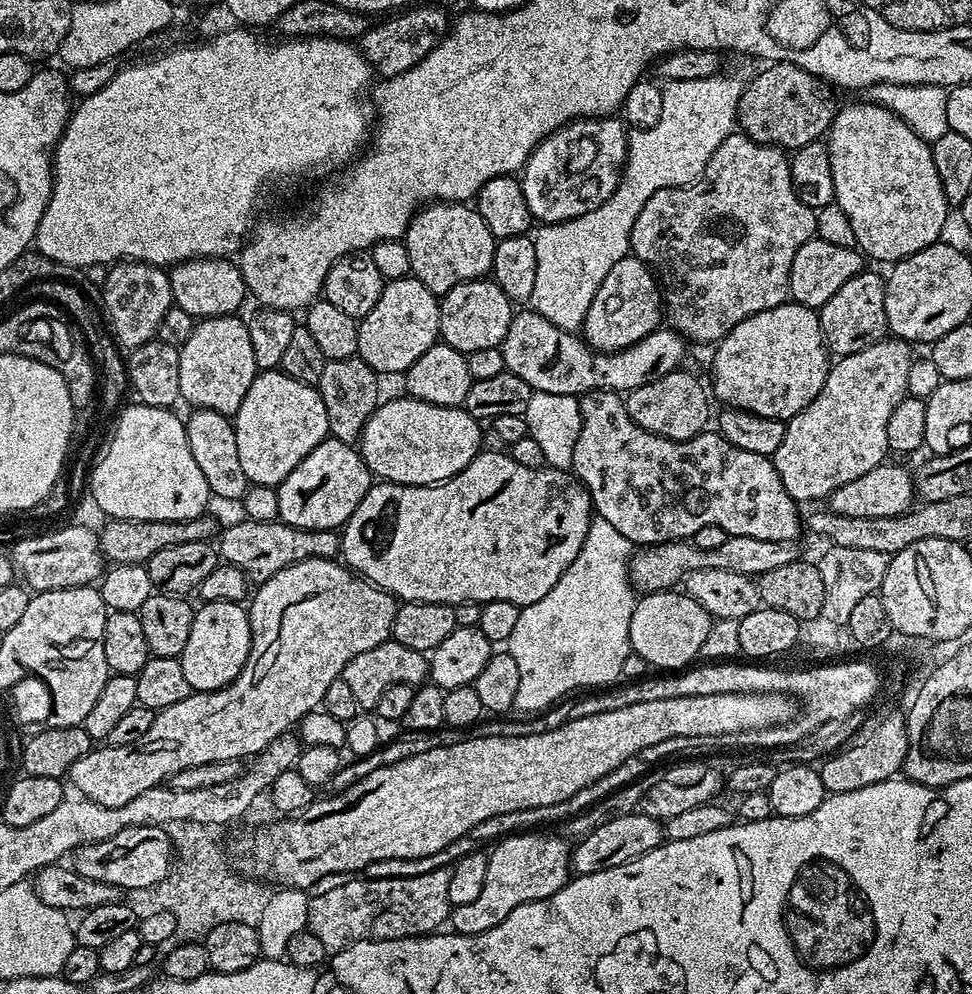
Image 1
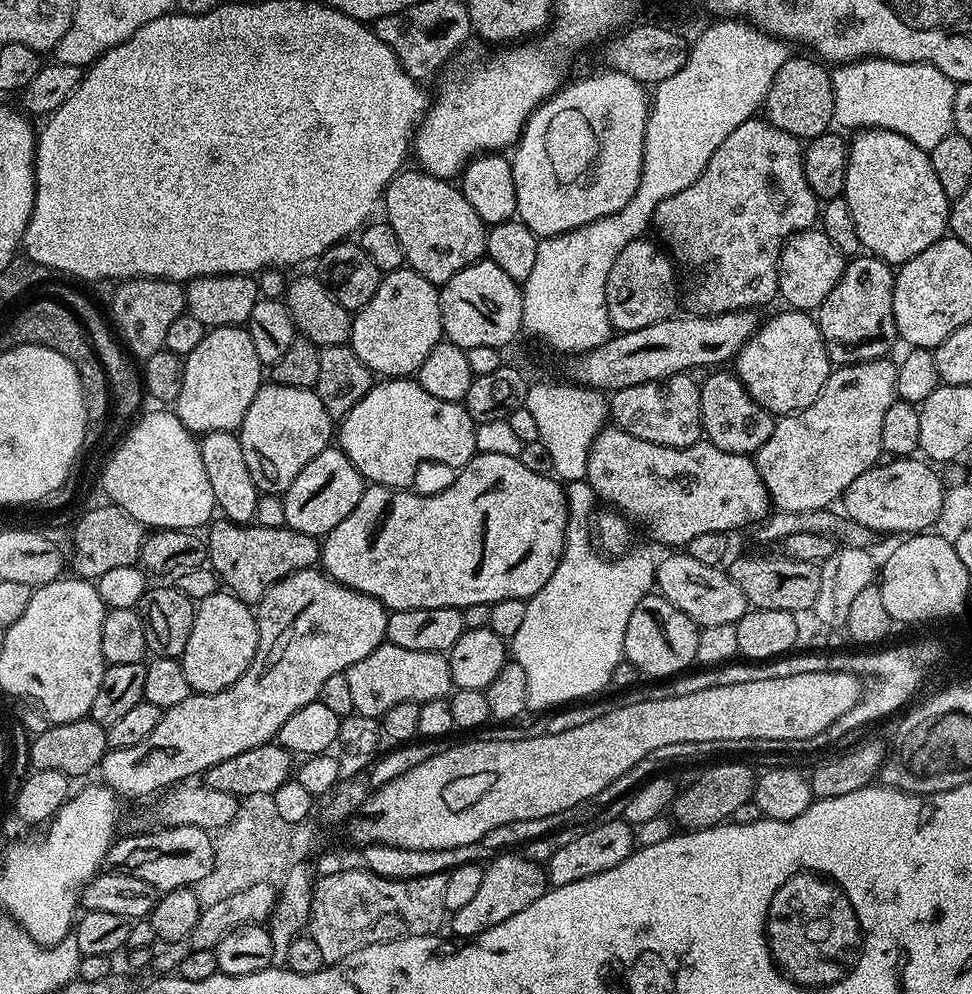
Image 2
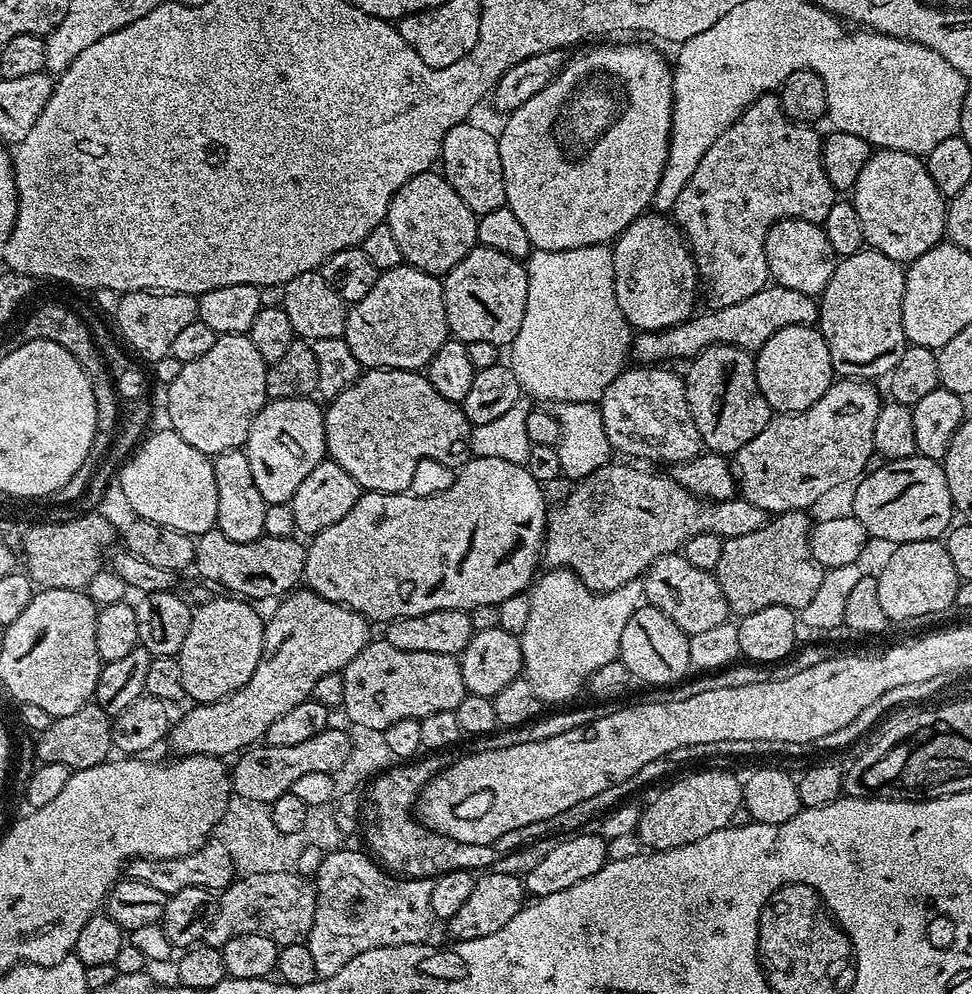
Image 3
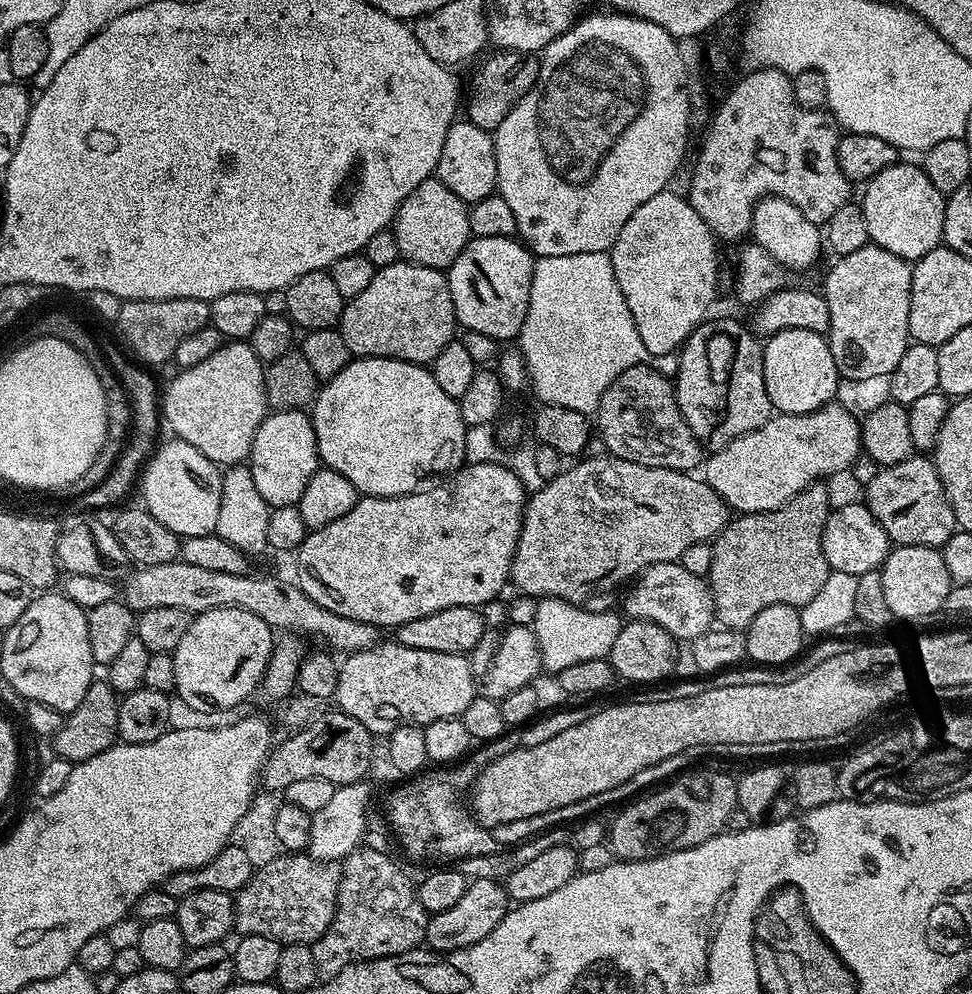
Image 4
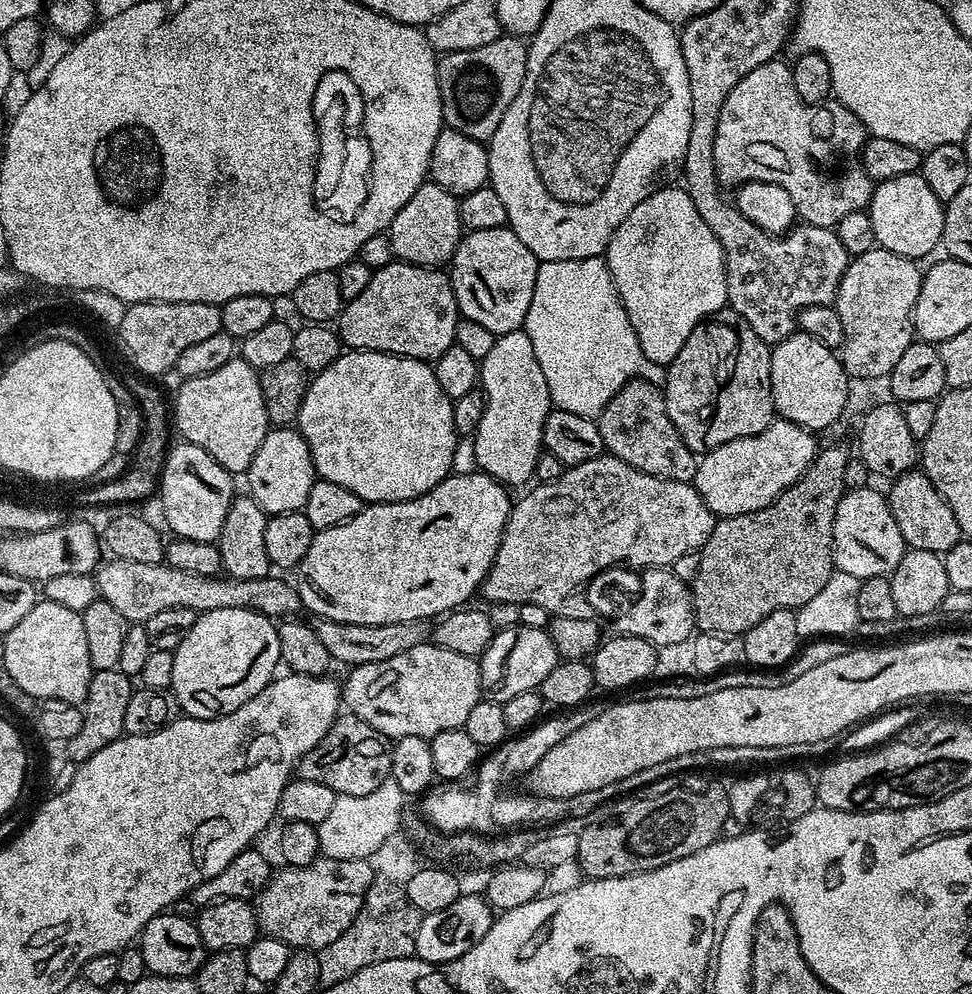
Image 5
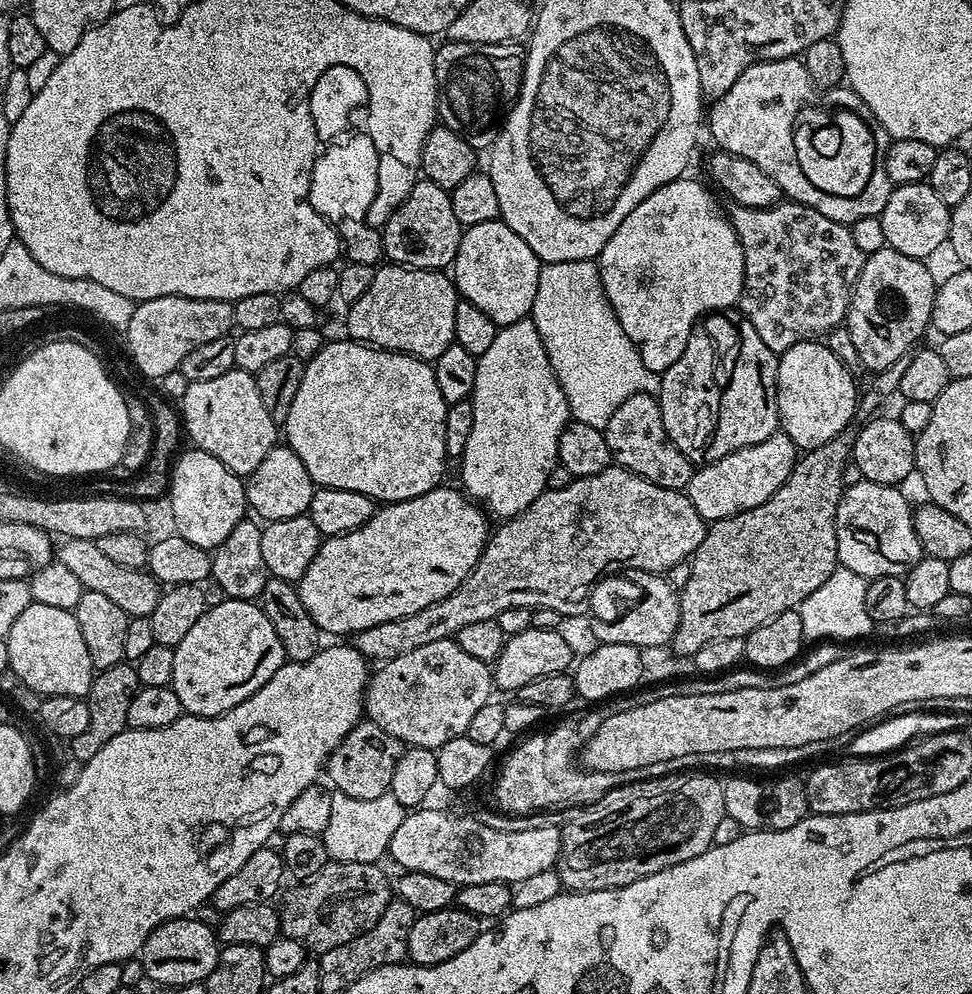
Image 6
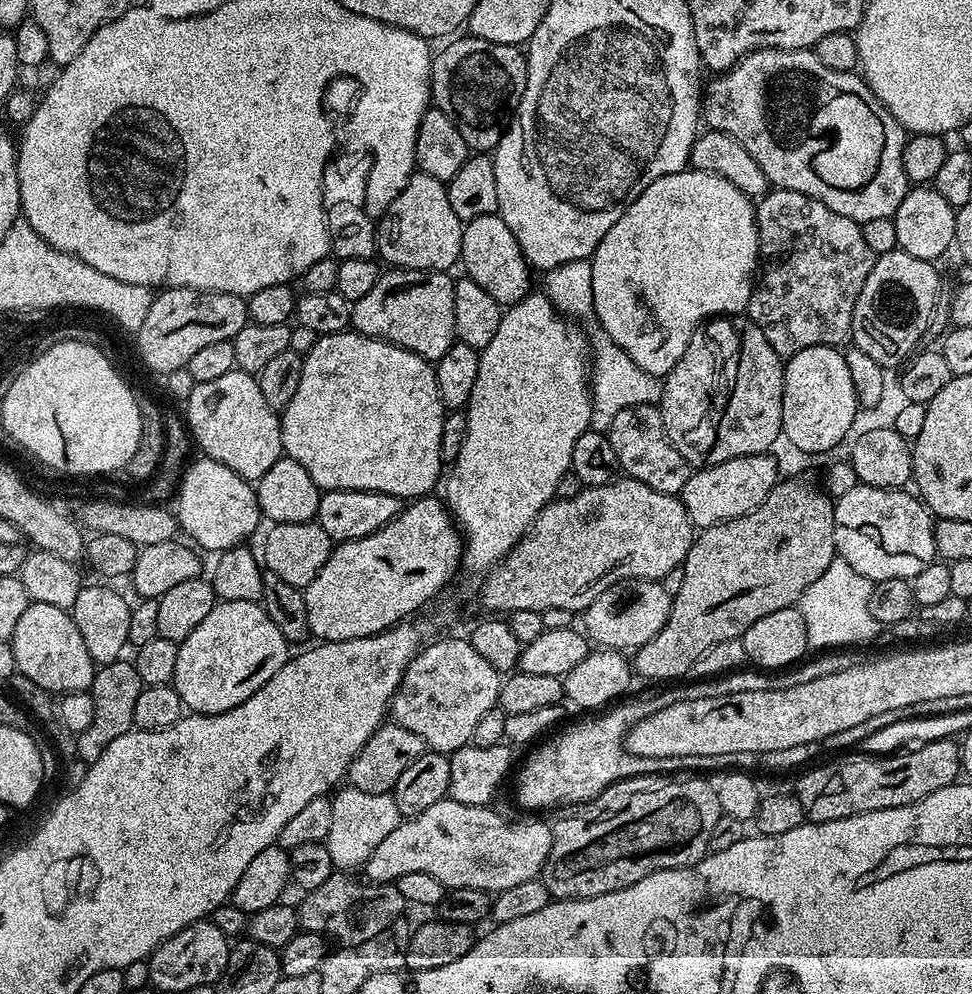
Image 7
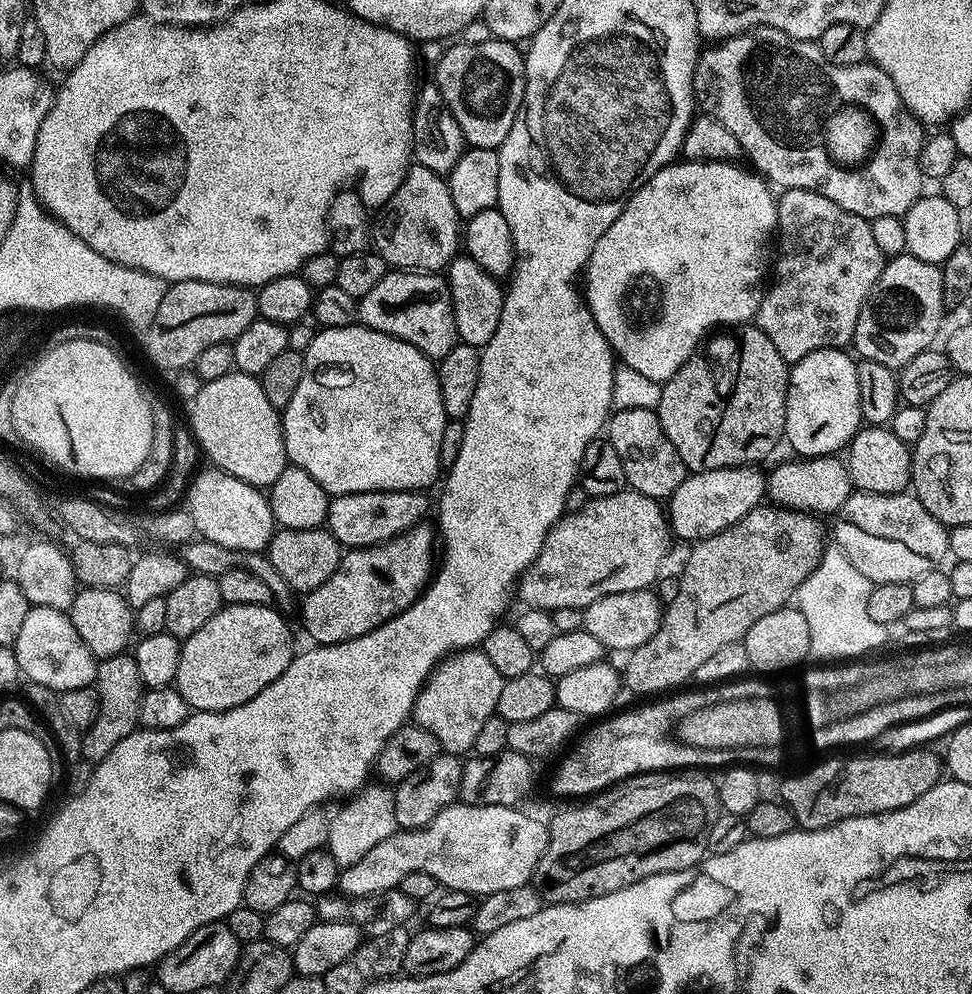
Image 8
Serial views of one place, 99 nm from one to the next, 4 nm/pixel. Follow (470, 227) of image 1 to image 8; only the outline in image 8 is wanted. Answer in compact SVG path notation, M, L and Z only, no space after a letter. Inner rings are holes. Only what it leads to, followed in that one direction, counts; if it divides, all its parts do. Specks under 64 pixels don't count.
M413 163L405 172L398 190L379 209L374 223L370 228L370 240L374 251L396 270L419 270L422 272L439 273L447 269L457 255L462 244L462 218L454 210L454 198L450 198L448 181L441 173L426 170L426 166Z

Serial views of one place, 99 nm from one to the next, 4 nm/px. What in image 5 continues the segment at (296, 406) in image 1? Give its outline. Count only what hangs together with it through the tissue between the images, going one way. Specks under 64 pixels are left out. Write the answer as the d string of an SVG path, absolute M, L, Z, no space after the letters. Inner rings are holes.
M292 426L273 427L258 446L254 462L249 466L247 479L252 479L250 494L264 507L265 512L299 512L303 509L318 473L307 440Z

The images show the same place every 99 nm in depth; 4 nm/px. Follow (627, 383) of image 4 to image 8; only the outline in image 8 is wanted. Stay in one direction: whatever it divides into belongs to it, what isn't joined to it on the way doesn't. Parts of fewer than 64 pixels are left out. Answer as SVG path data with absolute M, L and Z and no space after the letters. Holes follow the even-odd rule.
M622 408L613 411L608 417L606 438L618 450L622 458L622 470L626 470L627 487L634 492L641 492L657 502L667 501L674 490L684 481L686 469L674 442L666 438L662 430L660 417L653 410L641 408Z

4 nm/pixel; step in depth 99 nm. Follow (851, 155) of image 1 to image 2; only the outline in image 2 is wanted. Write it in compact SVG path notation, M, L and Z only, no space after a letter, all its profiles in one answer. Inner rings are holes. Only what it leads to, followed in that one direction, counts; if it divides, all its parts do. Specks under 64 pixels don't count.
M865 128L853 136L856 137L851 137L848 146L843 197L850 206L850 214L854 214L860 247L865 253L885 260L887 264L905 264L914 258L914 254L922 254L926 246L934 246L934 242L943 240L949 231L950 201L946 190L942 190L938 174L934 174L931 155L925 149L914 146L910 138L885 128Z

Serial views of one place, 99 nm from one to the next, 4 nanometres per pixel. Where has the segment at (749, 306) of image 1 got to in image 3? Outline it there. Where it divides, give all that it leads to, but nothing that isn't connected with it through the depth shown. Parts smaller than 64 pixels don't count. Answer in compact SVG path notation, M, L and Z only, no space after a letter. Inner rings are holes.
M769 94L759 96L756 101L749 106L745 112L740 115L730 127L702 154L702 162L698 162L698 170L694 170L694 178L686 182L686 190L678 194L678 202L670 210L671 219L677 228L684 234L688 241L688 247L692 249L692 257L696 259L696 274L699 283L702 285L702 292L708 295L709 305L712 308L725 308L734 306L734 302L742 302L745 298L750 298L750 294L758 294L758 290L769 287L770 277L768 275L768 263L766 262L766 236L768 231L780 220L810 220L813 222L822 222L826 214L830 214L830 206L836 203L838 193L836 189L830 186L830 178L826 178L826 170L822 166L822 154L820 145L822 143L821 133L816 133L815 127L798 124L796 121L784 113L784 108L780 104L779 95Z

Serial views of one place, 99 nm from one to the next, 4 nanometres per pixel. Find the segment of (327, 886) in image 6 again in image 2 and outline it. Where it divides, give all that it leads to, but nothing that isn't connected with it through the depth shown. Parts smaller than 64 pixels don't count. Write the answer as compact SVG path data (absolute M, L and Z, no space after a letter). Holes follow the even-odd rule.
M255 884L246 890L240 890L238 894L232 894L230 898L224 898L222 902L207 905L201 911L197 924L184 938L176 942L159 942L152 948L151 971L156 974L172 974L179 969L180 964L194 950L213 950L218 942L230 930L241 928L247 924L267 925L268 917L272 915L272 907L276 904L278 892L271 884Z

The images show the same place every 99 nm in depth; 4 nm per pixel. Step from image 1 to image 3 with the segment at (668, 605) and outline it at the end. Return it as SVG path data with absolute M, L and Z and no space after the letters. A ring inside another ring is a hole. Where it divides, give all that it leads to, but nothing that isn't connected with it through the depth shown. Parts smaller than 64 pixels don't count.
M641 606L630 614L630 622L626 622L626 630L622 630L618 659L632 671L633 677L644 684L675 685L689 675L690 650L688 649L688 633L662 610L651 606Z

